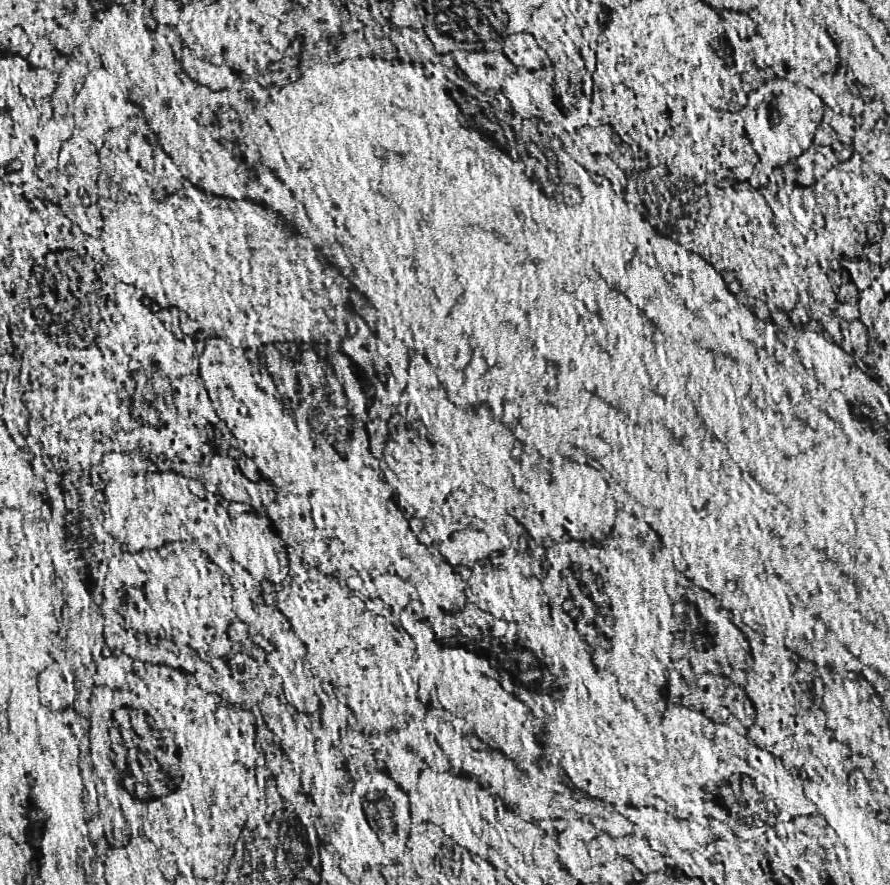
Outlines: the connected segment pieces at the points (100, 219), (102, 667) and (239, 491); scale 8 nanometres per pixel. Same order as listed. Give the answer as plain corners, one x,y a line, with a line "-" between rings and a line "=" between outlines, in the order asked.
87,205
87,207
73,207
73,221
83,229
83,233
99,237
103,225
105,225
105,213
97,205
=
107,655
97,661
97,685
109,689
121,689
125,685
125,669
115,655
=
211,453
203,459
203,475
227,501
247,501
249,479
225,453

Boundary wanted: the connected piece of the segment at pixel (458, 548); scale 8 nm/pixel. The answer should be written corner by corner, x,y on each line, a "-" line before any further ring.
467,527
467,529
459,529
451,533
451,537
441,541
437,549
451,565
471,567
489,555
491,543
489,543
487,533

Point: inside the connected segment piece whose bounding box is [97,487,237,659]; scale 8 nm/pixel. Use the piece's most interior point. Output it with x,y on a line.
174,593

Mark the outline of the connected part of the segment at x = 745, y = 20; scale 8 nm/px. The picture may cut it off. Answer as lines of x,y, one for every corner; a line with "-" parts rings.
721,9
719,13
721,13
723,19
739,33
741,39
747,39
747,37
753,33
755,25
753,25
753,19
751,19
747,13
737,11
737,9

